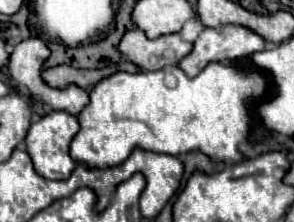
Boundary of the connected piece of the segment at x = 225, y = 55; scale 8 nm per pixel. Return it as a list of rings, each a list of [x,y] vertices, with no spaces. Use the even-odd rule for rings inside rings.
[[[225,25],[221,29],[203,29],[193,41],[193,51],[185,55],[177,67],[195,77],[205,65],[217,61],[235,61],[251,57],[255,51],[263,51],[265,41],[253,31],[239,25]]]

